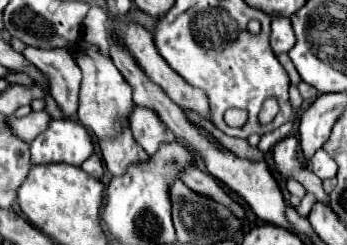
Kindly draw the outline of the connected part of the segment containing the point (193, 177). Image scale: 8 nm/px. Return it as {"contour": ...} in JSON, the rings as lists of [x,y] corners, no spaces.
{"contour":[[[193,167],[193,169],[189,169],[189,171],[183,171],[181,181],[183,181],[191,191],[195,191],[195,193],[199,193],[199,195],[203,195],[203,197],[209,197],[211,201],[217,201],[219,205],[225,205],[235,217],[243,219],[243,215],[245,215],[245,213],[243,213],[243,207],[241,207],[229,193],[225,193],[225,191],[219,187],[219,183],[217,183],[209,173],[201,171],[199,167]]]}

